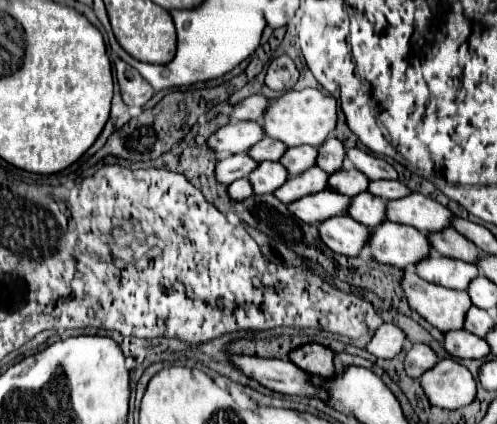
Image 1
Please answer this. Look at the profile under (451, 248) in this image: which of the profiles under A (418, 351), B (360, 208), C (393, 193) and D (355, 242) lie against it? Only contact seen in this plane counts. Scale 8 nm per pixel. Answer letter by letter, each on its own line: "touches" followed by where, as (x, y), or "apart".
A: apart
B: apart
C: apart
D: apart

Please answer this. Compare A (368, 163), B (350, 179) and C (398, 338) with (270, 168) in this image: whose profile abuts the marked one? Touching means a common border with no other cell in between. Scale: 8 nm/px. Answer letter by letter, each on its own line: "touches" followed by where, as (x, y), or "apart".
A: apart
B: apart
C: apart

